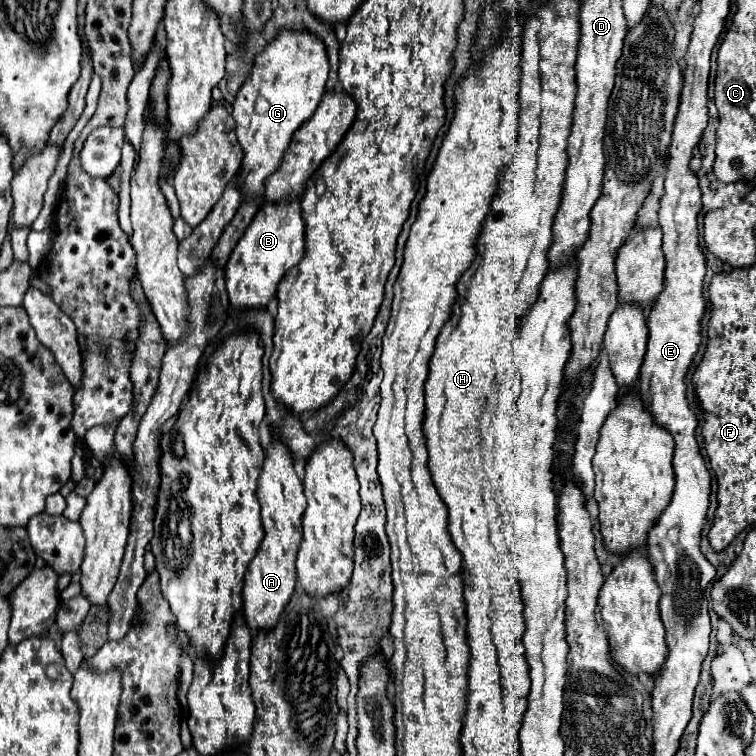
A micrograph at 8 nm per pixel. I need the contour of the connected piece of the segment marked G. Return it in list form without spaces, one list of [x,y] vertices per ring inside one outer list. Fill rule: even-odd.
[[[281,29],[265,49],[255,55],[251,73],[233,103],[237,139],[245,151],[243,163],[249,167],[249,175],[245,175],[245,195],[249,195],[249,191],[265,193],[265,175],[271,175],[277,163],[281,163],[281,155],[293,131],[315,113],[325,93],[327,77],[327,47],[323,39],[311,31]]]

